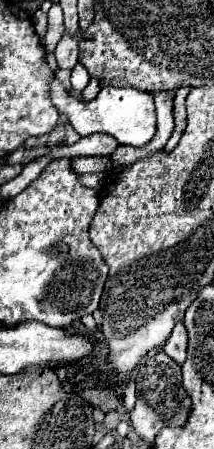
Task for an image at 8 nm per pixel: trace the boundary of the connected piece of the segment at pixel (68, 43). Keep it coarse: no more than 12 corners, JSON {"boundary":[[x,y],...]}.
{"boundary":[[64,34],[56,46],[60,68],[78,62],[78,36]]}

